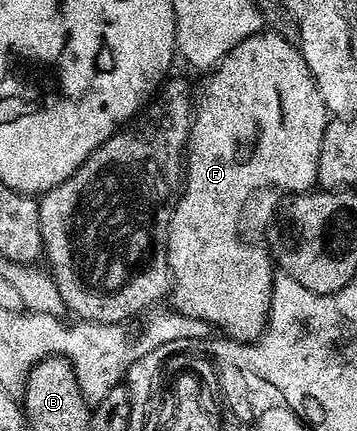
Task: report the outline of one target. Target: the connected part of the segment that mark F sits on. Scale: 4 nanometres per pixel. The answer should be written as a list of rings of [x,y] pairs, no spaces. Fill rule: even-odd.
[[[273,31],[254,33],[244,39],[228,55],[222,58],[213,69],[205,74],[206,82],[202,85],[202,98],[197,98],[196,108],[192,113],[190,135],[184,142],[184,178],[186,182],[180,185],[180,192],[172,205],[170,222],[166,228],[166,262],[170,268],[172,288],[169,290],[170,301],[177,312],[192,315],[196,319],[204,319],[215,330],[223,329],[227,338],[238,343],[253,343],[262,336],[263,327],[270,311],[270,290],[272,288],[272,272],[270,273],[270,257],[266,254],[266,245],[262,242],[262,232],[274,213],[274,208],[282,201],[286,192],[290,195],[309,193],[318,185],[318,164],[320,163],[320,143],[324,143],[324,131],[328,120],[328,110],[320,91],[308,67],[302,58],[302,50],[293,41],[286,41]],[[254,277],[258,283],[258,293],[250,293],[250,297],[242,297],[242,293],[234,293],[234,281],[230,279]]]

